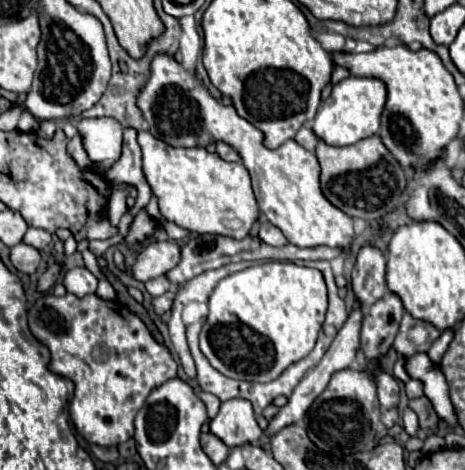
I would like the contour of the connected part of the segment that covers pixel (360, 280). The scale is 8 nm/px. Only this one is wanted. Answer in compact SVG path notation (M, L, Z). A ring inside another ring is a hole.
M366 246L358 252L358 260L352 272L352 290L362 310L368 310L388 292L384 272L386 272L386 258L378 248Z

